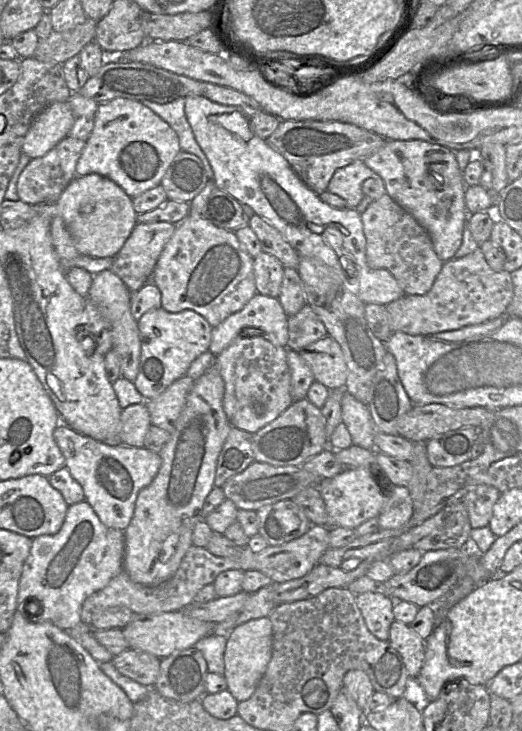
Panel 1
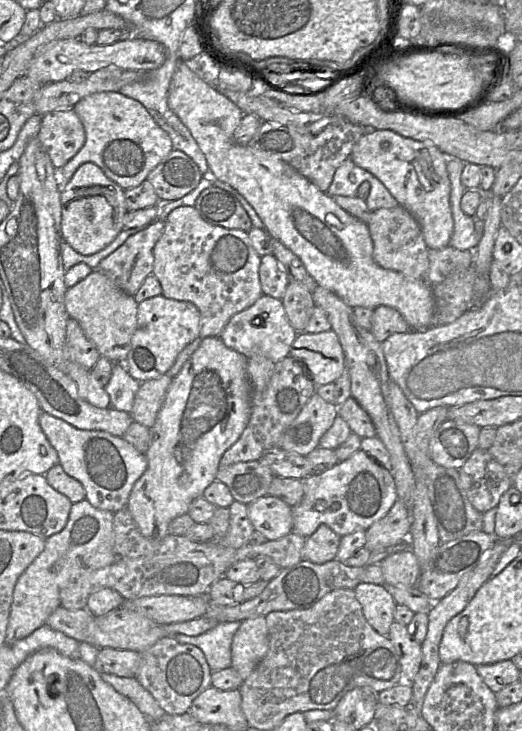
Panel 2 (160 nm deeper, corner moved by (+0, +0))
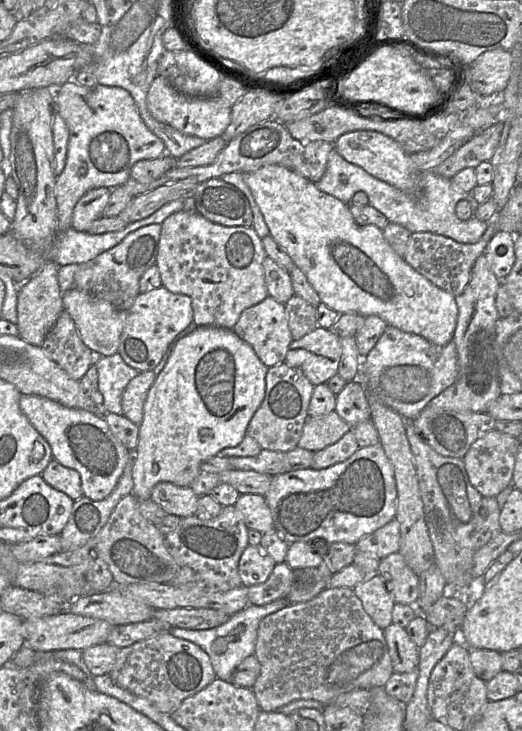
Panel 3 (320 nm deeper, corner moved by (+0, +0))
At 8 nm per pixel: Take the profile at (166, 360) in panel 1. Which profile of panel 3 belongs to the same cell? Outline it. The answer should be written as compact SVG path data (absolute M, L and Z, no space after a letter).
M160 286L139 293L128 310L120 337L118 353L130 367L140 372L153 371L175 337L194 321L192 300L189 296L175 294Z

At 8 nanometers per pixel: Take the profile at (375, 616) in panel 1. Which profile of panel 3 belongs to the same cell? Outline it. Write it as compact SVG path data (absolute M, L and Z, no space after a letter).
M370 575L353 587L353 591L378 627L384 630L392 623L392 611L396 602L381 576Z

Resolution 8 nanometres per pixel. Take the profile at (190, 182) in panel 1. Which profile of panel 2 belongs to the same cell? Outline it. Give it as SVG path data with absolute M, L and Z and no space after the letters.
M173 150L148 174L146 181L153 186L160 201L177 200L191 192L201 181L202 173L197 164L184 152Z

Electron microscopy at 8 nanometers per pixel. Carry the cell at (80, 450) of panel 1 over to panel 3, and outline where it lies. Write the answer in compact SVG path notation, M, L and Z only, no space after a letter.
M22 394L19 405L30 423L50 445L53 458L80 474L83 495L94 501L106 498L131 462L134 452L128 450L112 434L103 415L68 408L37 395Z

